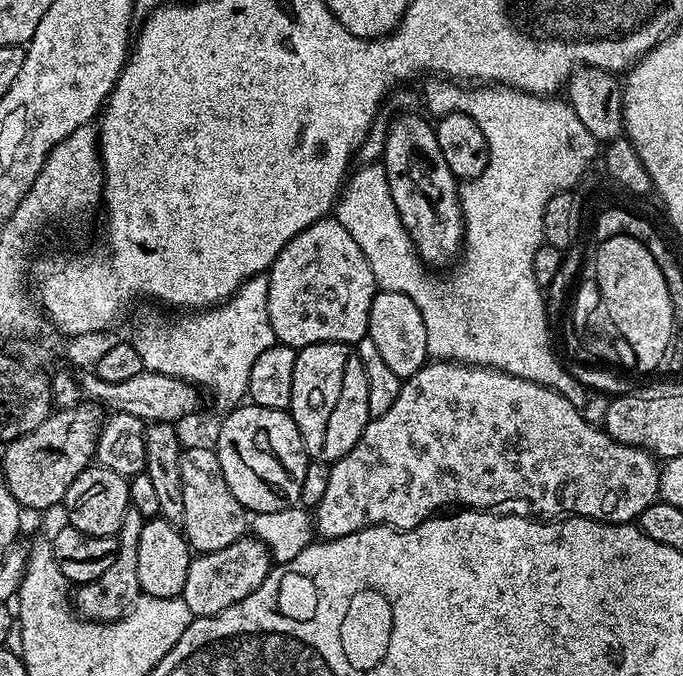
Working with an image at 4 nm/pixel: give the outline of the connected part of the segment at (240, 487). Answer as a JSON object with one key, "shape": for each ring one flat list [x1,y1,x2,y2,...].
{"shape":[[251,402,241,403,221,419,214,451,222,466,222,474,226,474,226,486,230,486,230,494,234,494,234,498,238,498,240,505,249,513,286,510,300,504,302,482,306,482,310,457,291,411,270,410]]}

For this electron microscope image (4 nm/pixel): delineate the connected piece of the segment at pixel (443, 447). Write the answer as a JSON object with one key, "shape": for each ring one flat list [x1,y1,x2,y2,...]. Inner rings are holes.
{"shape":[[437,360,429,362,423,367,419,368,414,375,407,377,402,383,399,390,398,398,390,409,386,410,386,414,378,417,373,417,364,428,362,438,358,438,358,442,354,446,354,450,350,450,350,454,346,454,343,458,336,461,335,464,329,467,328,473,330,474,330,482,326,482,326,494,322,494,322,502,318,502,314,509,314,525,315,531,322,534,324,540,333,540,334,538,342,538,346,534,354,534,363,528,373,528,380,524,384,524,391,528,398,528,402,530,414,529,421,524,422,521,431,519,436,513,444,508,447,504,460,504,456,506,463,506,468,510,496,510,499,509,499,504,508,504,511,500,525,500,526,503,532,507,531,515,536,518,567,518,569,516,584,516,588,520,602,520,606,524,626,524,635,521,642,514,642,510,646,510,650,505,657,503,660,495,660,469,661,465,658,463,657,457,653,456,650,452,645,452,643,448,635,448,634,446,626,446,622,442,618,442,614,438,610,438,603,427,591,424,590,421,584,417,585,413,579,408,575,408,567,398,562,394,558,394,552,388,542,386,538,382,530,382,526,378,518,378,511,376,505,372,498,371,497,368,478,368,470,364,458,364,451,360]]}

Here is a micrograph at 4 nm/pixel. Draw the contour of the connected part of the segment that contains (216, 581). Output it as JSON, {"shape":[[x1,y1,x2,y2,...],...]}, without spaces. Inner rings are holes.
{"shape":[[255,538,239,540,226,546,226,550,205,552,190,562,182,598,186,606,190,606,193,617,216,616,258,590,273,567,273,556,262,541]]}

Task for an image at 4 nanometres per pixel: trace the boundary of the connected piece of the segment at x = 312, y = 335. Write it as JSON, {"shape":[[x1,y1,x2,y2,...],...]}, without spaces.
{"shape":[[325,218,306,226,277,254,266,275,270,326,274,326,279,343,289,344,299,350,311,344,356,346,367,337,370,306,378,291,374,270,370,270,370,262,366,254,362,254,362,246,350,238,346,226,342,226,336,219]]}

